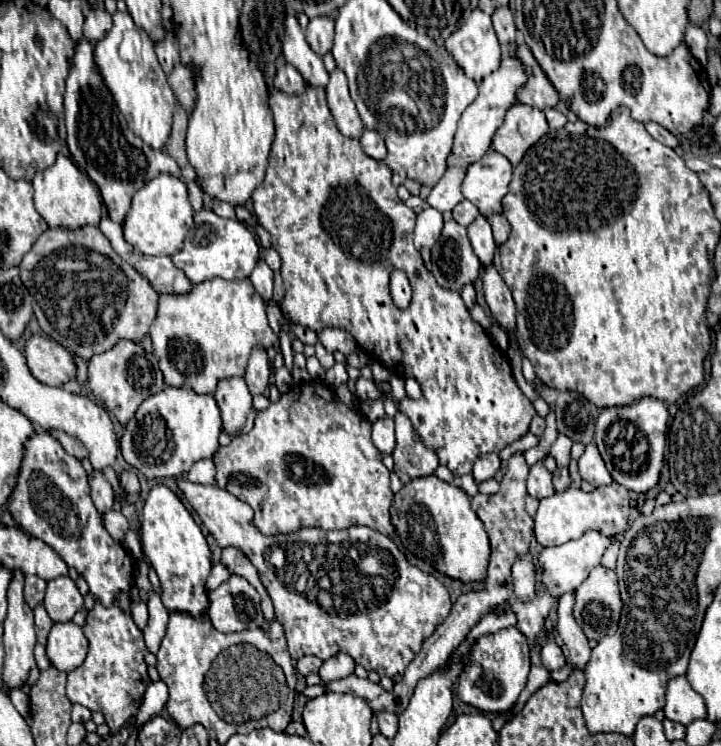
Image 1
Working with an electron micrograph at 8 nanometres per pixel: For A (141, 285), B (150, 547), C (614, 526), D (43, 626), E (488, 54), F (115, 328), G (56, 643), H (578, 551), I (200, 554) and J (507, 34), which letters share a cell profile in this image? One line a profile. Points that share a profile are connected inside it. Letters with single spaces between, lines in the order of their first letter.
A F
B I
C
D
E
G
H
J

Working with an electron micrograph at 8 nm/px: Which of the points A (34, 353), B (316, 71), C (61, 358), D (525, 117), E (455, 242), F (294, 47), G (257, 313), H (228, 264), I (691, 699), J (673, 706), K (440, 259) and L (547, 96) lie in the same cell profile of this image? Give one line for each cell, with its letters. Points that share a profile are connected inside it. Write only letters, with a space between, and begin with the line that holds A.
A C
B F
D
E K
G
H
I J
L

